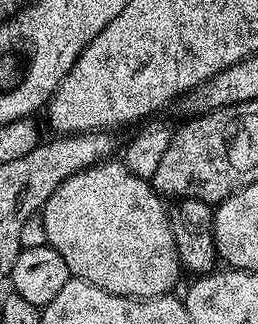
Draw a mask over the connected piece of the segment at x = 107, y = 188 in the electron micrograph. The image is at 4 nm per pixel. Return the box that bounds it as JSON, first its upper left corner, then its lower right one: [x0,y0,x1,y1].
[41,162,181,299]

